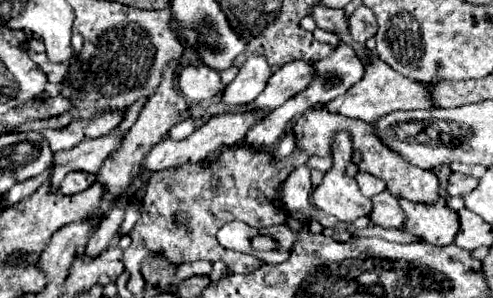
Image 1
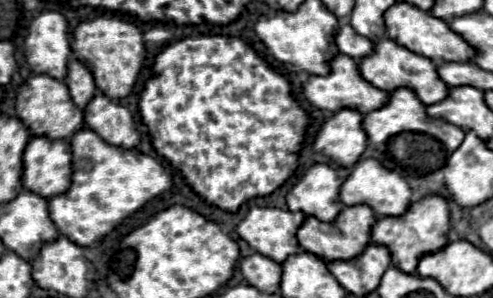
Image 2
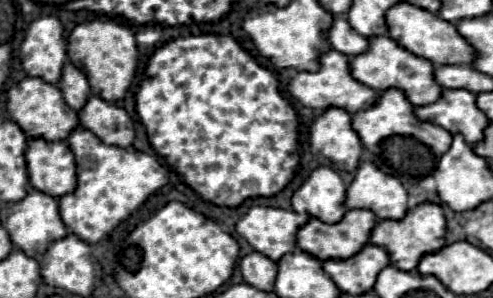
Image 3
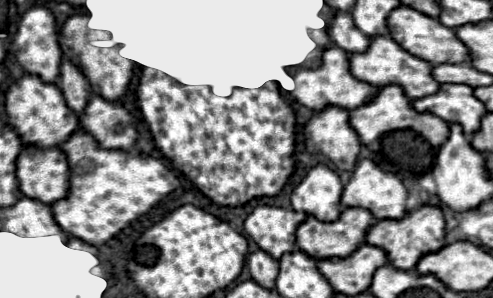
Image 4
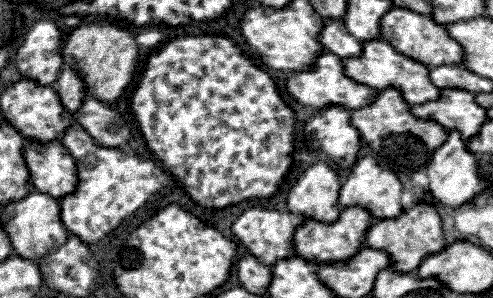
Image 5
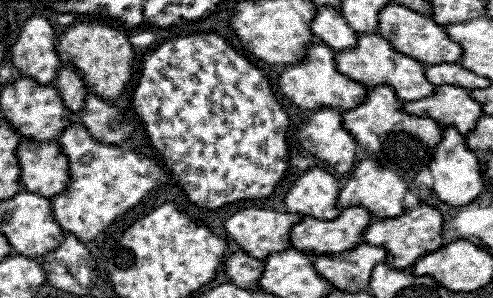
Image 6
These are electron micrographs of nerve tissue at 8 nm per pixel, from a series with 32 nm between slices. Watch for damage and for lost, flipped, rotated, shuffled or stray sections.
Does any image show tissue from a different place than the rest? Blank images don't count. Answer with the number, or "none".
1

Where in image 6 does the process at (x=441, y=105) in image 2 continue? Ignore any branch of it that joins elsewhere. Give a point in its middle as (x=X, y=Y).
(x=450, y=105)

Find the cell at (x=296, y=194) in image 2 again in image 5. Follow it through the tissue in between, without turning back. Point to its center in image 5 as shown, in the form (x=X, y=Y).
(x=316, y=193)

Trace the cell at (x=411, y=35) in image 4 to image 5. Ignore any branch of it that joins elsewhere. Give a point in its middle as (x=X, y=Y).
(x=421, y=38)

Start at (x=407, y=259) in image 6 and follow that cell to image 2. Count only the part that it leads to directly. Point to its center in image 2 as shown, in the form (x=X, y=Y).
(x=425, y=228)

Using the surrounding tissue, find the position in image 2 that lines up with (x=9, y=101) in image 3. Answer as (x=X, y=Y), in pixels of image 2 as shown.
(x=15, y=98)

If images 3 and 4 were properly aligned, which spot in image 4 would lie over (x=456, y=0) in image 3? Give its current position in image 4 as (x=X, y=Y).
(x=458, y=7)

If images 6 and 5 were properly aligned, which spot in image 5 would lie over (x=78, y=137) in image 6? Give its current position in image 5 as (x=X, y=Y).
(x=78, y=139)

